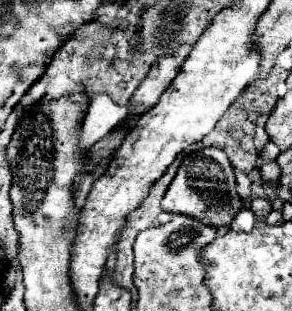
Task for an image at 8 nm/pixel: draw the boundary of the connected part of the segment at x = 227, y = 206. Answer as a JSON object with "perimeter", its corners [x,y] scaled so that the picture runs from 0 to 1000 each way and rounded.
{"perimeter":[[[702,473],[702,479],[634,498],[599,576],[586,582],[551,646],[551,666],[565,678],[654,691],[729,730],[784,730],[805,685],[825,672],[825,633],[805,601],[812,595],[805,595],[798,537],[771,486],[750,473]]]}

